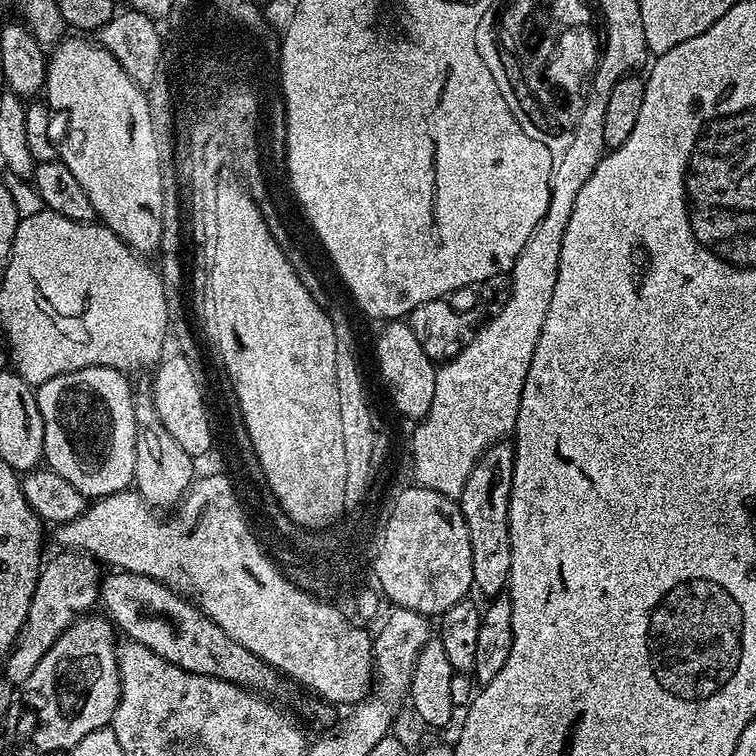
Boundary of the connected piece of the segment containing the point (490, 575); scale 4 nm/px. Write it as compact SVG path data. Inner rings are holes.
M511 443L491 444L478 458L474 470L462 486L458 503L470 538L470 558L472 559L472 582L475 591L487 598L495 598L508 587L510 574L510 534L508 533L508 507L512 489L512 463L514 448Z

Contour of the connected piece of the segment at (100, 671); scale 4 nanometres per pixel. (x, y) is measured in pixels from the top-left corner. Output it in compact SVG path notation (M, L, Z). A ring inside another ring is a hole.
M92 615L77 618L50 646L22 685L24 706L36 714L37 721L30 742L40 754L67 752L94 730L107 727L117 708L121 694L117 633L111 620Z

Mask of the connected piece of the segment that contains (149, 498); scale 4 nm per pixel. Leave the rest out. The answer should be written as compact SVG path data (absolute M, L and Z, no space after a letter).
M137 391L134 396L134 422L136 423L136 441L134 442L134 488L153 509L175 509L184 499L184 493L192 484L194 457L186 454L170 430L158 418L158 410L152 401L151 391Z

